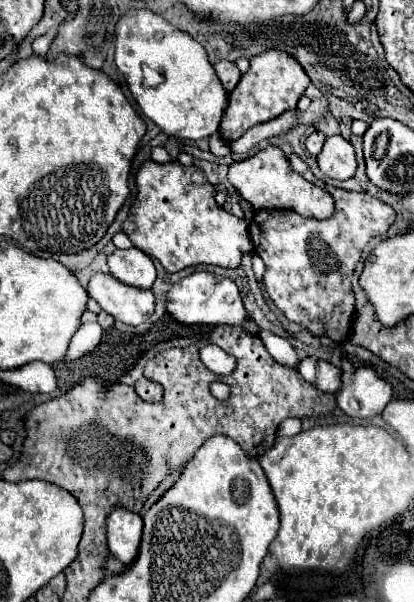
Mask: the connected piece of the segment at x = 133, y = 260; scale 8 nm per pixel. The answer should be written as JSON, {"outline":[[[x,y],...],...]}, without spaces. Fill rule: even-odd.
{"outline":[[[139,248],[115,250],[107,258],[107,264],[109,264],[109,274],[127,286],[151,289],[157,278],[153,260]]]}

